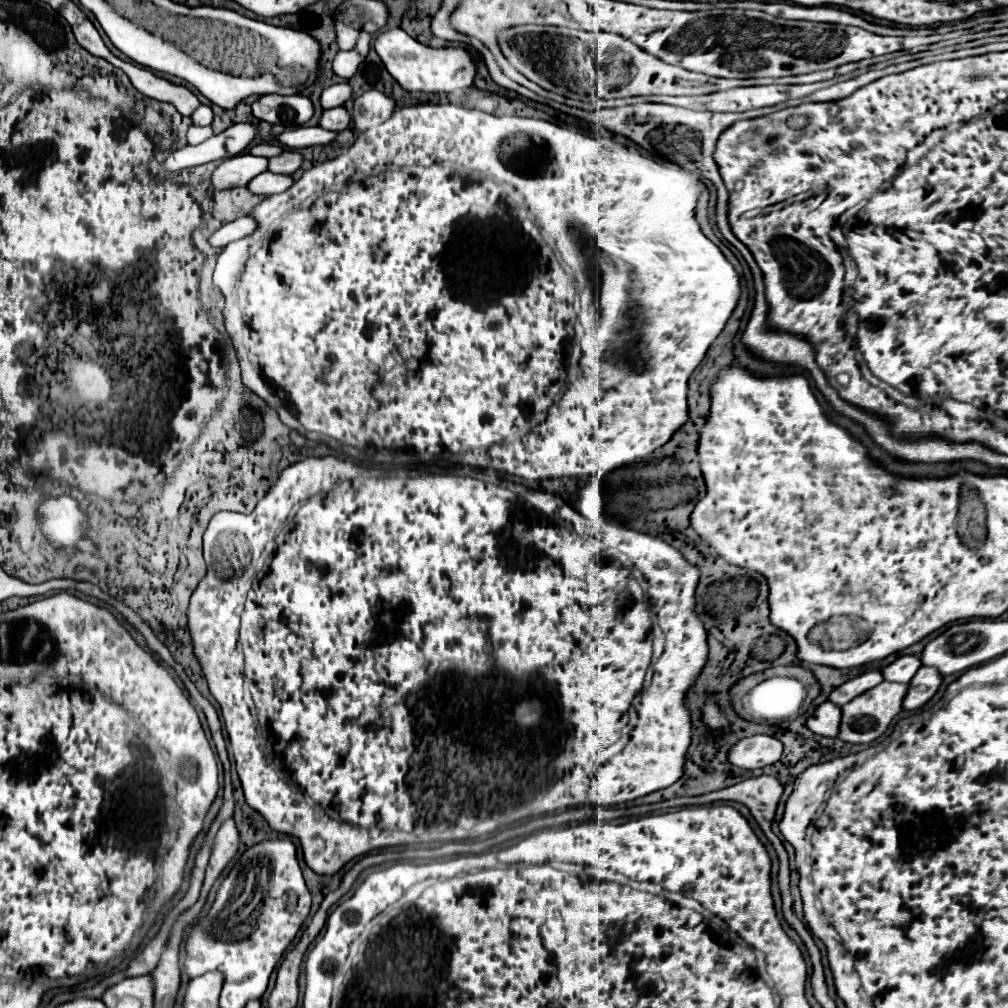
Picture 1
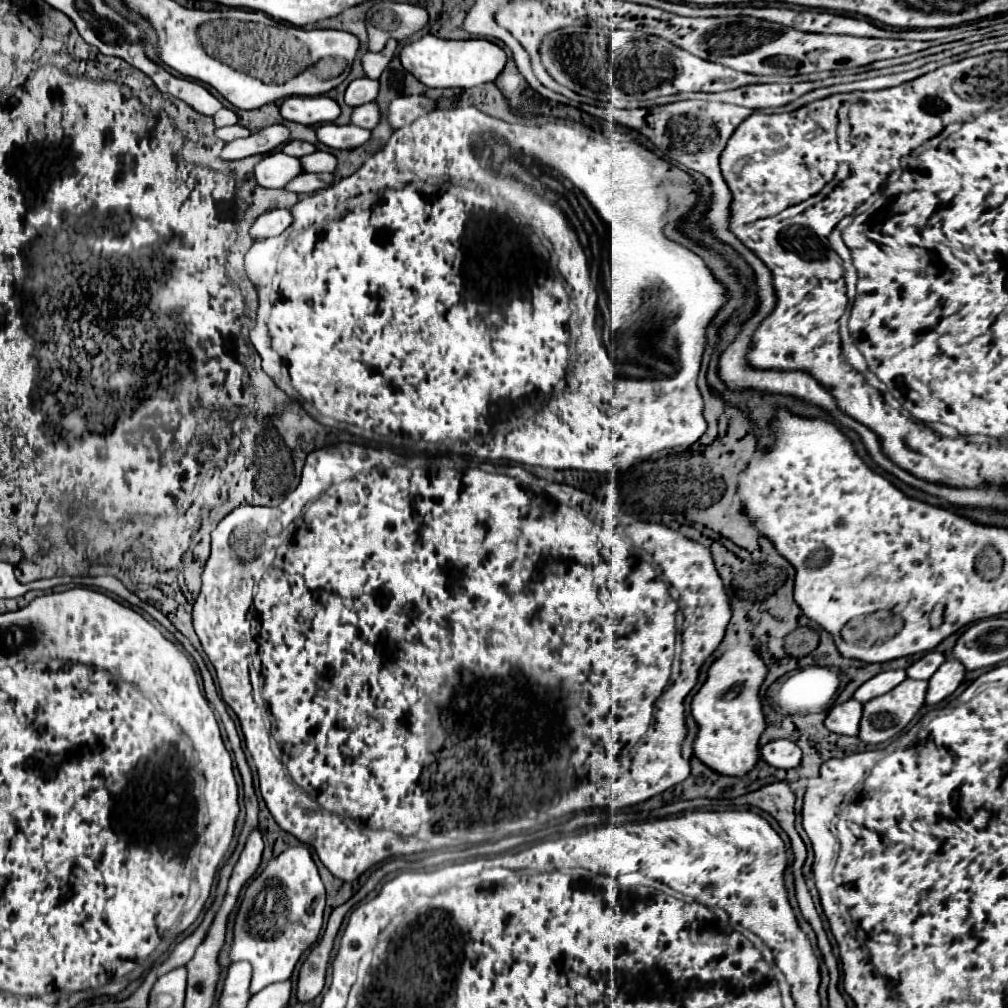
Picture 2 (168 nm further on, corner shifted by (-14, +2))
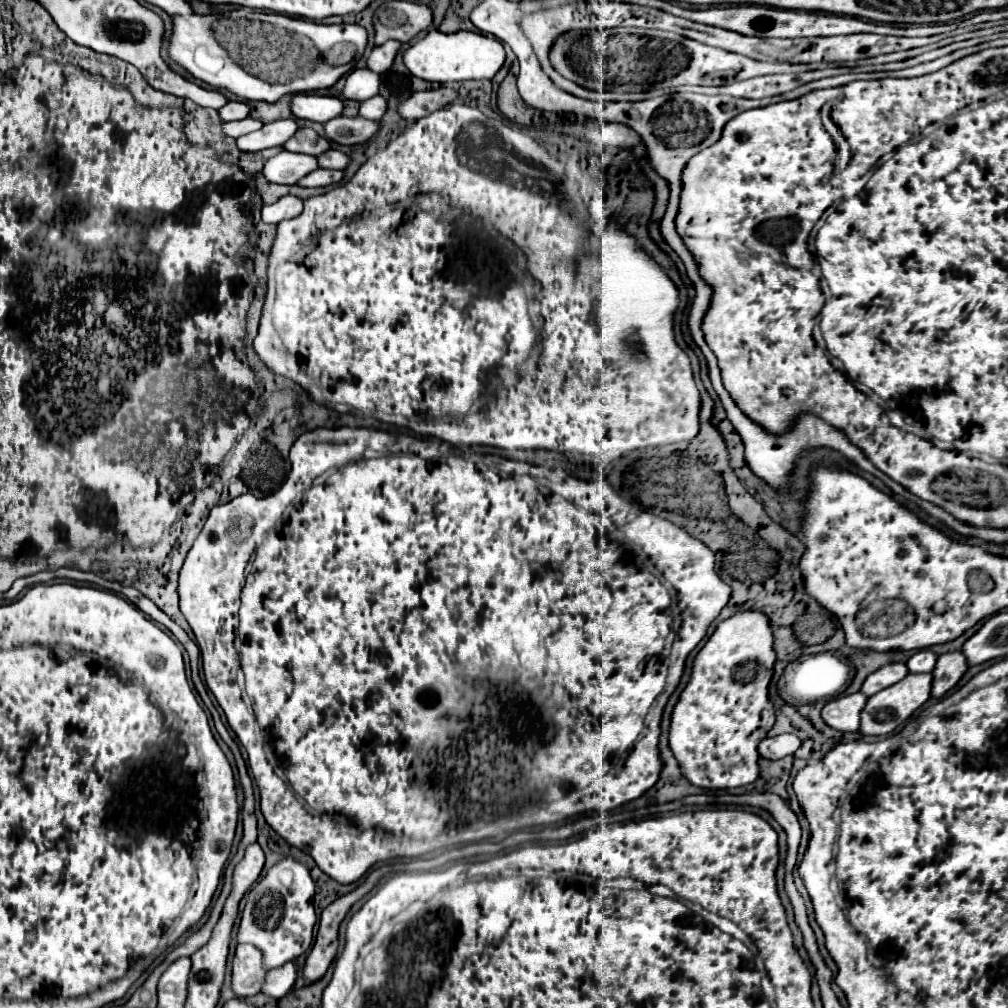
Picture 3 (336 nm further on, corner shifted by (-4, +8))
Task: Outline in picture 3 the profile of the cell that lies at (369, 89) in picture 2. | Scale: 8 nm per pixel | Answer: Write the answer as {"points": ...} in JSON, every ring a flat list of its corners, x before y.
{"points":[[356,68,346,78,344,98,364,102,364,100,376,96,378,88,380,88,380,74,370,72,368,68]]}

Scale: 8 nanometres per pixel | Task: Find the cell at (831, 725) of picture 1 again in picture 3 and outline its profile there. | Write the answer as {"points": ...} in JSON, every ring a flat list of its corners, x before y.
{"points":[[862,692,838,696,828,702,822,710,822,718,828,726,840,732,858,732,860,730,860,712,864,710,868,696]]}

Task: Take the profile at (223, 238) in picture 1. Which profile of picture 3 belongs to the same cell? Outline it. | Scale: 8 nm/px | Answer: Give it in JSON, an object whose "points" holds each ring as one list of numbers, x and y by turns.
{"points":[[282,196,276,204,262,208,262,222,278,224,288,218,296,218,304,208,304,200,298,196]]}

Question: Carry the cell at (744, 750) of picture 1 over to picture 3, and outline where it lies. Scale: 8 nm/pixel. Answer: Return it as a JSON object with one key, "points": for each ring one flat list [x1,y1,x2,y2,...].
{"points":[[780,734,774,738,766,738,760,744,760,756,768,760,780,760,784,756,792,756,800,748,802,740,796,734]]}

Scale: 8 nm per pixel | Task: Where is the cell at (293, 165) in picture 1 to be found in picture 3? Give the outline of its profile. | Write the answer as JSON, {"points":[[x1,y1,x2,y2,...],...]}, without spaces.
{"points":[[328,150,328,152,324,152,324,156,318,158,318,164,322,168,332,168,332,170,344,170,350,162,352,162,352,158,340,150]]}

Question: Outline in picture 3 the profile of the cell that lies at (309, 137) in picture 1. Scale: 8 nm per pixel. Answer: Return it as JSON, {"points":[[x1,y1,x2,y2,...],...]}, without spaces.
{"points":[[338,116,330,122,326,122,324,128,326,128,328,140,338,142,338,144,346,144,346,146,354,146,354,144,368,142,378,132,380,122,366,120,362,116,356,116,356,118]]}

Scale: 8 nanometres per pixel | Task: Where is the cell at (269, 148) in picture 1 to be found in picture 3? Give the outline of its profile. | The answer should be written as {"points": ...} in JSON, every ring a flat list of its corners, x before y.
{"points":[[300,128,292,140,284,144,288,152,300,152,300,154,310,154,310,156,320,156,326,150,330,150,330,142,324,136,318,136,312,128]]}

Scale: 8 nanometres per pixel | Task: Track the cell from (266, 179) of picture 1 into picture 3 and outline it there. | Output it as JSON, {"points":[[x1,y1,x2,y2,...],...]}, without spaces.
{"points":[[318,168,318,172,312,172,312,174,304,176,304,180,300,180,300,186,320,188,320,186,338,184,342,178,344,178,342,170,324,170,324,168]]}

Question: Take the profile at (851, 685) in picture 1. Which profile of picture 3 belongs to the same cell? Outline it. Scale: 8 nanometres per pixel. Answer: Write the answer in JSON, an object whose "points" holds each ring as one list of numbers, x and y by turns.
{"points":[[902,662,886,664,886,666,882,666,880,670,876,670,874,674,870,674,870,676,866,678,866,682,862,684,862,692,864,692,866,696,874,696,876,692,880,692,880,690,884,690,884,688,900,682,906,674,908,674,906,664,902,664]]}

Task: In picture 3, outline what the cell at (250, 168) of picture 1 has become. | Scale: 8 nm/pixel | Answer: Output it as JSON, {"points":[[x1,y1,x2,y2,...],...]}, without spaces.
{"points":[[288,150,270,158,264,166,264,176,274,184,298,184,306,174,314,172,318,166,314,156,292,154]]}

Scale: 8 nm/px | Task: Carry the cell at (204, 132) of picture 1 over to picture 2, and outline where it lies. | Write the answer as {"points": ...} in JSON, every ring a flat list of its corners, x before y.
{"points":[[226,126,226,128,216,128,216,136,224,142,230,142,230,140,236,140,236,138,242,138,242,136,250,136,250,132,244,128,244,126]]}

